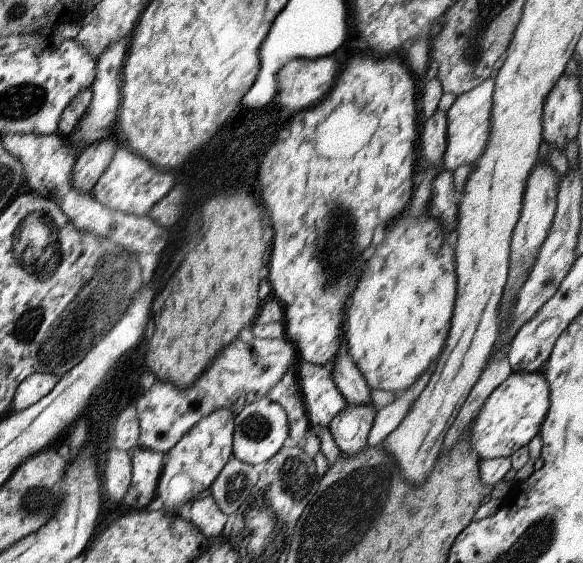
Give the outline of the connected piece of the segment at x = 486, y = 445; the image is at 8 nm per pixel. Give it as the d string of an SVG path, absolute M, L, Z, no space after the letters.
M541 372L534 373L511 373L502 384L488 396L478 415L471 420L469 427L470 438L468 442L475 449L481 459L494 459L499 457L512 457L516 450L522 446L528 446L530 441L541 430L542 421L549 412L549 385Z

